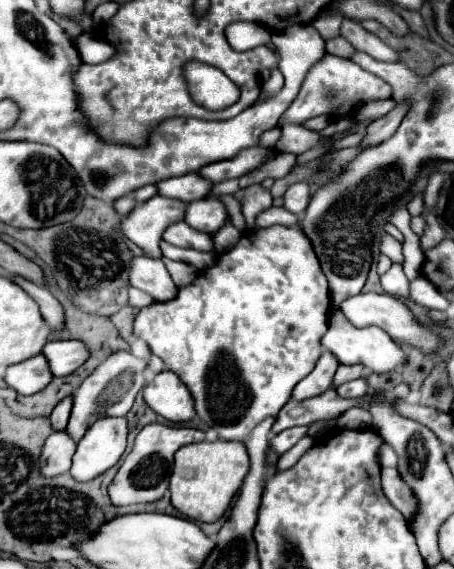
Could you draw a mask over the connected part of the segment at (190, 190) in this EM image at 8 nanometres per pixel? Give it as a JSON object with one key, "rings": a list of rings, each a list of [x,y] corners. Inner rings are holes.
{"rings":[[[190,172],[184,176],[162,180],[156,186],[158,186],[158,194],[162,194],[162,196],[178,198],[182,202],[192,202],[192,200],[200,200],[200,198],[208,196],[214,184],[208,180],[202,180],[202,176],[198,172]]]}

